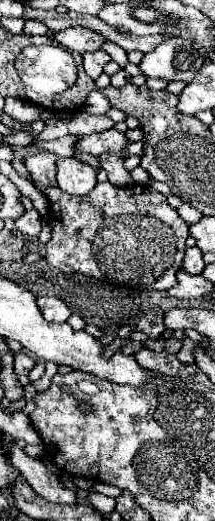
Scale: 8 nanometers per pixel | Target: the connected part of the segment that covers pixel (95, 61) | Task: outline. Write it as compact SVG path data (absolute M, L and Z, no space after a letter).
M99 50L99 52L87 52L83 54L83 68L85 68L85 74L89 78L99 78L101 72L103 72L103 66L109 62L109 54L105 50Z

